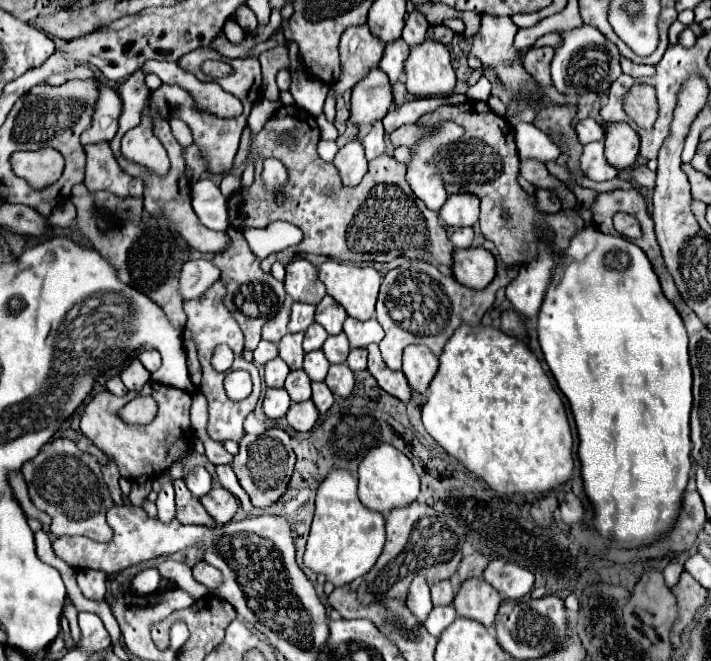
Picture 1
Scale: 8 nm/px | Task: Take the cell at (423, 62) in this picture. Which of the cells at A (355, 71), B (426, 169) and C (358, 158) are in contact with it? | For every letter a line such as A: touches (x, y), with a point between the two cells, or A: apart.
A: apart
B: apart
C: apart

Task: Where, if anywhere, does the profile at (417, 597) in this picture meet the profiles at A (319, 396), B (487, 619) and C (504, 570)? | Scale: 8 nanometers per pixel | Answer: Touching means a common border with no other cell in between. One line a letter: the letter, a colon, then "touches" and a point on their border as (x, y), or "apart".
A: apart
B: apart
C: apart

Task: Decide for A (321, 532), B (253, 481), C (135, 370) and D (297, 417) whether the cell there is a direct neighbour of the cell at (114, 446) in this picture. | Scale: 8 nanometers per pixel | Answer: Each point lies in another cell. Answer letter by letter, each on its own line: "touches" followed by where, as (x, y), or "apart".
A: apart
B: apart
C: touches (140, 389)
D: apart

